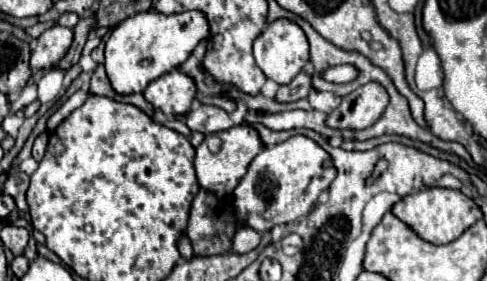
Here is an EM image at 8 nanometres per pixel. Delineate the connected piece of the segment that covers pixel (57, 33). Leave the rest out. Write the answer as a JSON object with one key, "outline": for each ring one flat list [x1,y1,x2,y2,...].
{"outline":[[54,25,48,31,44,31,36,39,36,47,32,49,30,69,40,71,40,69,48,69,48,67,56,65,68,51,72,39,74,39,74,33,68,27]]}

